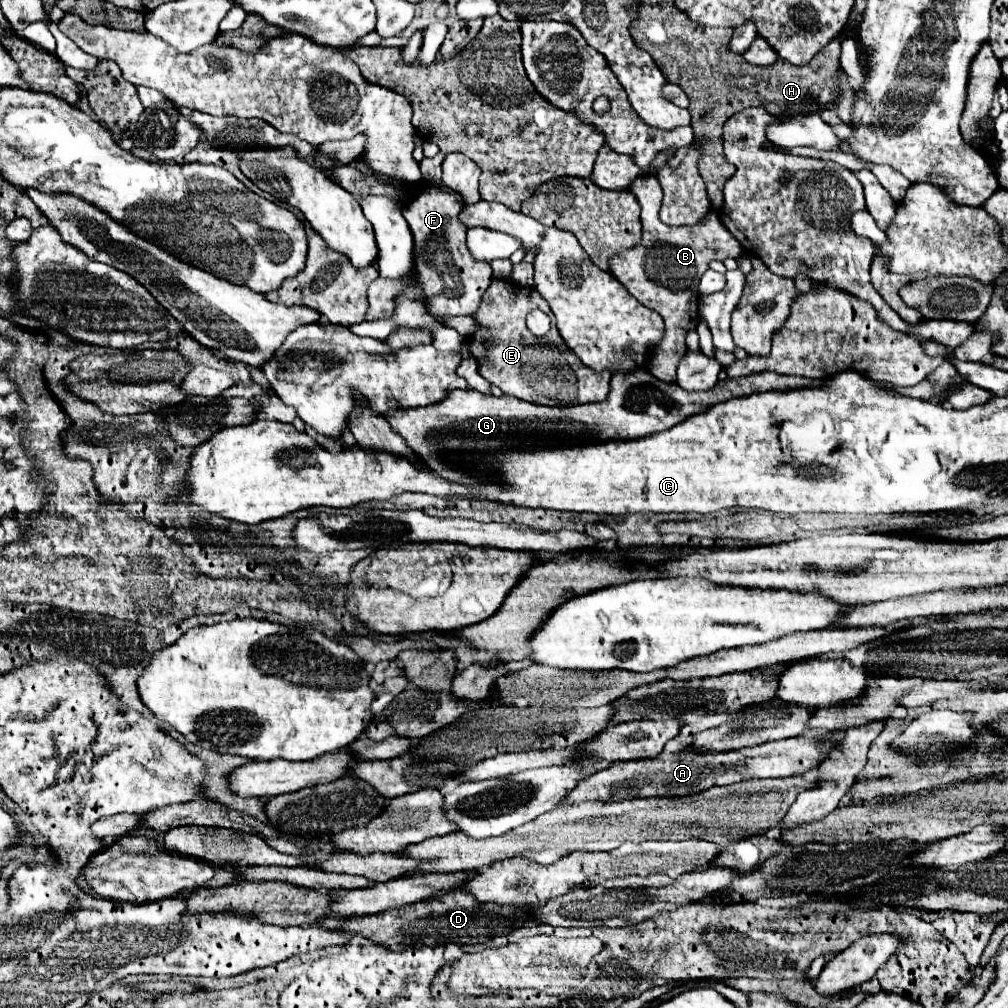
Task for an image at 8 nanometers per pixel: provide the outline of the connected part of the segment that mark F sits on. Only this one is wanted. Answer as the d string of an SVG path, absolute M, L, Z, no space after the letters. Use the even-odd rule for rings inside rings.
M431 185L409 207L403 209L403 217L413 231L413 259L417 263L417 281L425 287L425 303L429 303L429 315L435 319L447 319L453 315L473 315L481 303L483 293L491 283L491 265L481 263L469 255L465 235L467 227L459 221L463 209L461 195L445 185Z

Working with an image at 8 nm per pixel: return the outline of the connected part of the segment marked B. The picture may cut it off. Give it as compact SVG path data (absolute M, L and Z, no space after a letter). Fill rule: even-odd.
M643 175L629 185L641 205L641 243L629 251L617 253L609 261L609 271L631 291L639 303L657 311L665 323L665 335L657 347L653 347L653 367L651 375L663 379L665 383L675 383L675 369L687 351L685 335L697 325L697 307L691 307L691 295L697 297L697 283L707 271L709 261L725 261L738 258L743 249L740 243L725 229L715 211L707 213L705 219L693 227L669 227L659 219L659 205L663 199L661 185L657 177ZM735 251L735 253L733 253Z

